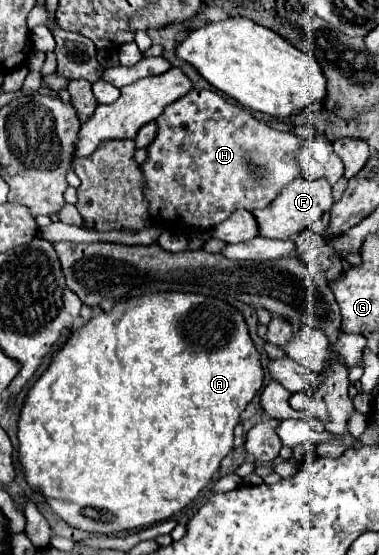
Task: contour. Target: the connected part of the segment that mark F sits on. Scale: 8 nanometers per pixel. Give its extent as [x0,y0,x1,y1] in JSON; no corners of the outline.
[252,176,334,240]

